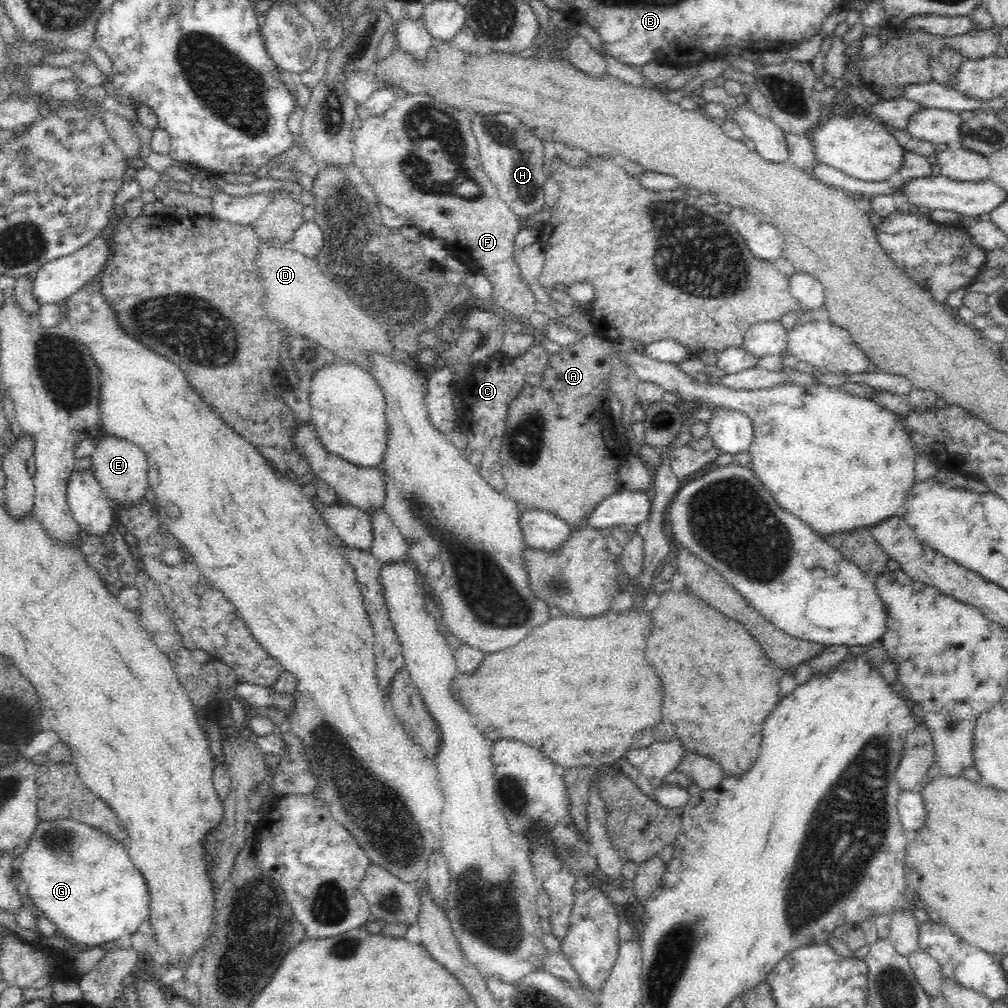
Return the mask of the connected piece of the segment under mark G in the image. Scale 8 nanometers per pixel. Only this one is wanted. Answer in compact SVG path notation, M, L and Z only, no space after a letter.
M76 820L39 824L27 844L18 872L28 888L29 897L37 910L51 920L58 930L62 930L74 944L87 944L88 947L110 944L124 935L131 935L141 922L149 920L150 897L146 880L132 866L124 850L126 845L120 846L108 834Z

